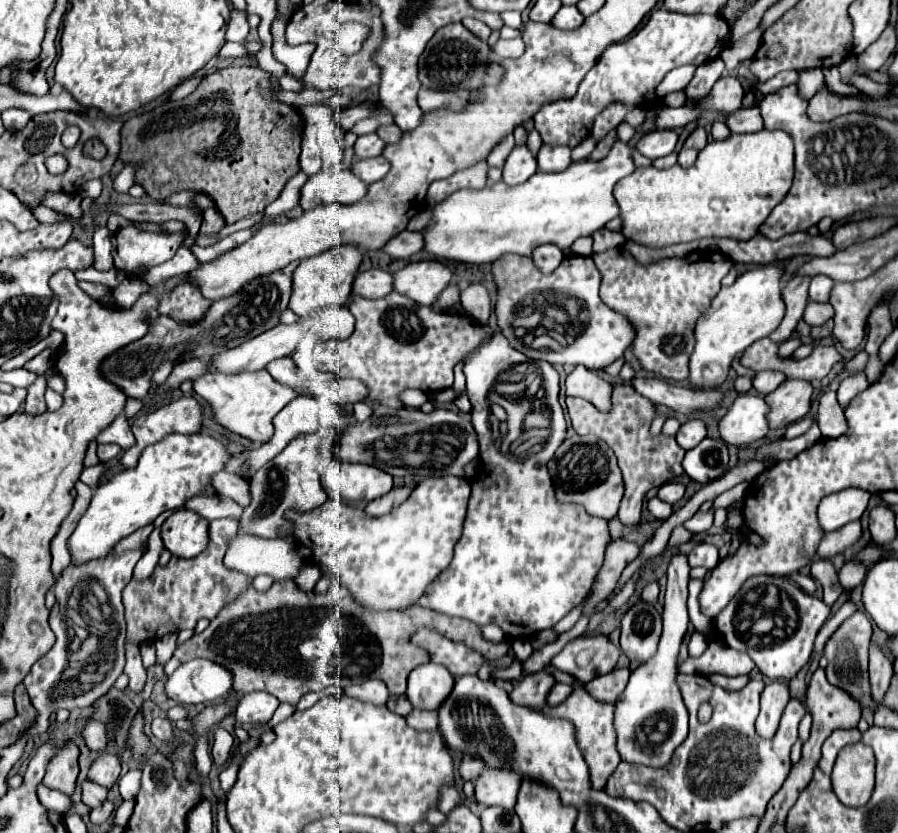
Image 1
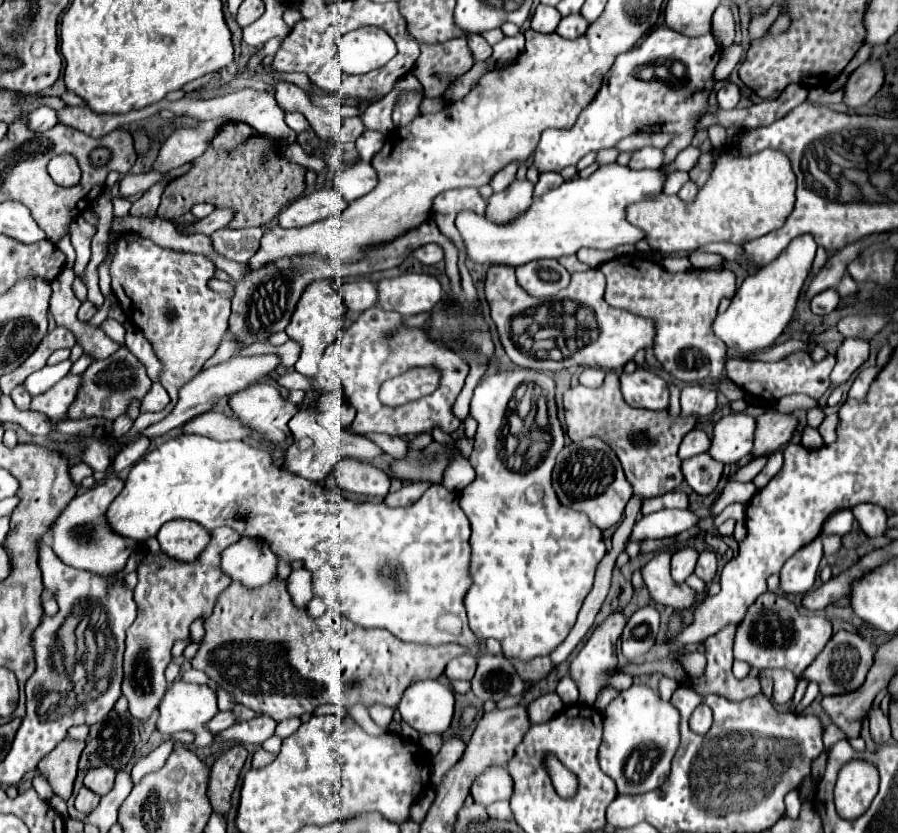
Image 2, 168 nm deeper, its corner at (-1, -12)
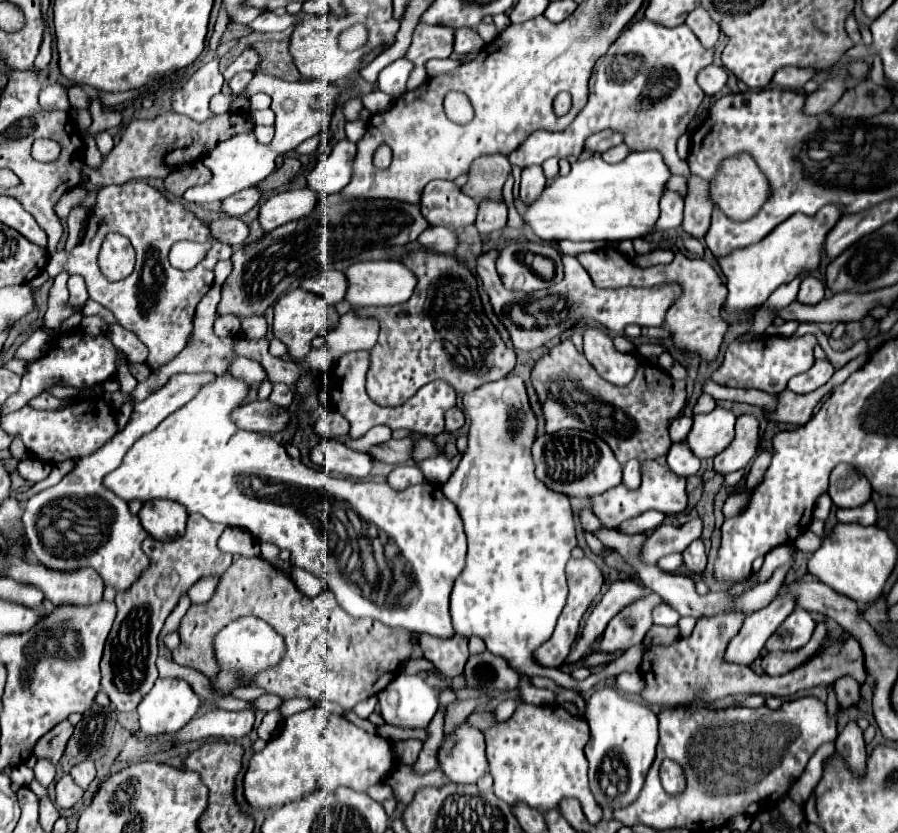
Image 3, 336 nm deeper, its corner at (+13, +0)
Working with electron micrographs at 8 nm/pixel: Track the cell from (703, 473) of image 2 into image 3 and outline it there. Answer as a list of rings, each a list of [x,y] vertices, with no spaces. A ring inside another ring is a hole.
[[[673,443],[667,453],[667,465],[673,473],[681,477],[691,477],[699,471],[699,459],[691,453],[687,443]]]

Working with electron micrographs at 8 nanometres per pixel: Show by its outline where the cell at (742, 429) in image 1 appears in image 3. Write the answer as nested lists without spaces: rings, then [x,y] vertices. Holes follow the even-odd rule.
[[[715,407],[707,415],[695,415],[687,435],[687,445],[699,459],[711,459],[733,441],[735,415],[723,407]]]

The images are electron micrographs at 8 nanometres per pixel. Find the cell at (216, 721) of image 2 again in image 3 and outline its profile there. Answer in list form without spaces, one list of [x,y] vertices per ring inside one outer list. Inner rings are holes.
[[[263,695],[261,699],[255,701],[255,705],[261,711],[273,711],[273,709],[279,709],[283,705],[283,701],[285,699],[283,697],[277,697],[277,695]]]

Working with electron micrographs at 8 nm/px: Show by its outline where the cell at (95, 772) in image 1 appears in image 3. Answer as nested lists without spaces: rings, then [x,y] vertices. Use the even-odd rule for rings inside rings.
[[[85,761],[85,763],[79,763],[77,767],[73,767],[71,769],[71,777],[81,789],[87,789],[89,783],[95,779],[95,765],[93,765],[93,761]]]

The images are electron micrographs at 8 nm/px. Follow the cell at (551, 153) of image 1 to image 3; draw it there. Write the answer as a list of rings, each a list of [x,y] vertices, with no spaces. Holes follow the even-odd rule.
[[[533,165],[533,167],[527,167],[523,169],[523,175],[521,175],[521,201],[525,205],[531,205],[539,195],[541,191],[545,189],[545,175],[543,175],[543,169],[539,165]]]

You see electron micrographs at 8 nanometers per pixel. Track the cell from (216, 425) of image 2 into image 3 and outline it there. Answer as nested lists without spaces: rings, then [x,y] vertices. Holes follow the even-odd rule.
[[[255,401],[249,405],[241,405],[233,413],[233,421],[237,423],[237,427],[247,431],[279,433],[289,425],[291,413],[289,409],[283,409],[269,401]]]

